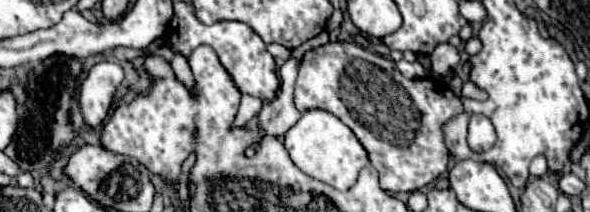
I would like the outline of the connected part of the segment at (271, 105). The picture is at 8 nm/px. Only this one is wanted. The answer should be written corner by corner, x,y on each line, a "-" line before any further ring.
282,68
280,70
282,86
278,90
278,96
268,102
260,114
258,114
258,130
262,136
284,136
300,118
300,112
296,110
292,102
292,88
296,80
296,68

